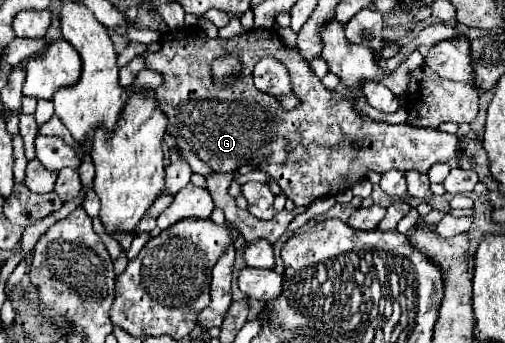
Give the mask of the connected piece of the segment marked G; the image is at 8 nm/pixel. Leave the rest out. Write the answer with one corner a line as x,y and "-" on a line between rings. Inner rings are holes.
188,26
162,36
162,48
158,52
144,52
146,68
158,70
164,76
164,84
154,90
160,108
168,116
168,134
178,142
178,148
194,152
202,162
206,162
214,172
236,172
238,166
254,166
268,174
296,206
310,206
314,200
338,194
350,188
356,180
364,178
366,172
388,172
388,170
416,170
426,174
434,164
456,162
458,160
458,136
448,134
436,128
414,128
408,124
386,124
374,122
364,114
356,112
354,102
342,98
338,92
328,90
320,78
310,70
310,64
288,46
282,46
282,40
272,30
244,32
230,40
208,38
200,26
-
234,54
244,62
242,78
230,80
226,84
214,84
210,74
210,62
218,56
-
264,56
280,60
292,80
292,90
298,94
300,104
294,110
282,110
278,100
270,94
258,90
252,82
252,70
258,60

